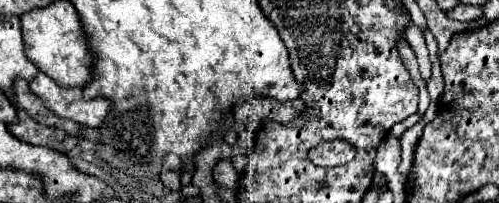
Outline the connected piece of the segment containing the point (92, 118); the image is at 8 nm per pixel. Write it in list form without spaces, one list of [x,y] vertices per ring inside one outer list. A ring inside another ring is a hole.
[[[37,73],[35,81],[29,83],[29,89],[59,117],[63,119],[71,119],[75,123],[87,125],[87,127],[99,127],[109,109],[111,103],[103,97],[85,101],[83,93],[79,87],[59,87],[51,77],[47,77],[45,73]]]

